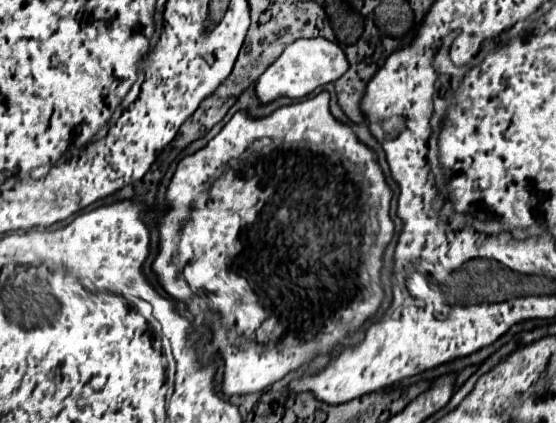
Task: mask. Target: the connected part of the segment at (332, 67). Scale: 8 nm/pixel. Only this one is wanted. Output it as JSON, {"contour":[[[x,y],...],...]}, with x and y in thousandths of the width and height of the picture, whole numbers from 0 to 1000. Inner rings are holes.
{"contour":[[[543,90],[518,104],[507,132],[496,147],[489,147],[478,161],[478,170],[460,189],[457,227],[464,232],[464,246],[471,251],[500,236],[504,227],[540,236],[561,222],[572,203],[583,203],[612,184],[619,165],[626,165],[626,147],[619,147],[619,123],[612,118],[612,104],[590,99],[586,90]]]}

